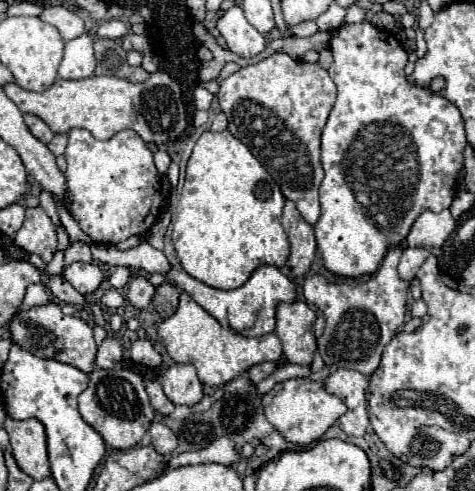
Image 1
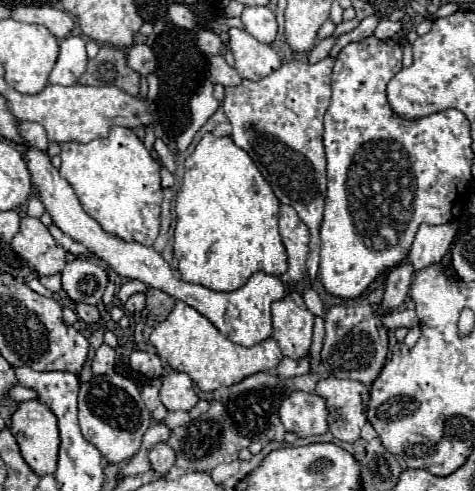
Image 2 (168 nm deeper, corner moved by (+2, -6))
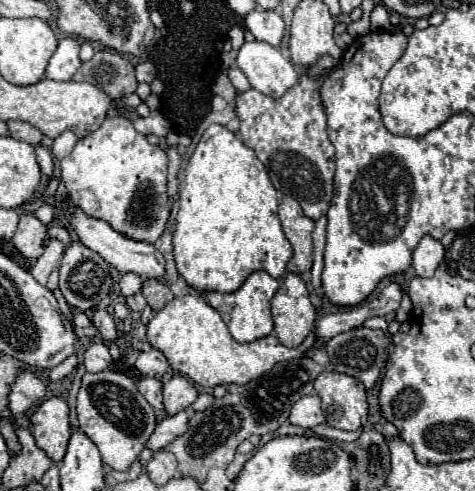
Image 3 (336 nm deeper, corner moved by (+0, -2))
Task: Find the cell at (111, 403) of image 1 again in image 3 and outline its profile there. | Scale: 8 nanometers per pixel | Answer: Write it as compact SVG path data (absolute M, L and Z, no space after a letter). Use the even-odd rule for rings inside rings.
M111 369L83 375L77 395L77 417L79 429L97 445L103 463L115 471L127 471L131 467L145 449L157 423L153 407L137 391L137 385L123 373Z

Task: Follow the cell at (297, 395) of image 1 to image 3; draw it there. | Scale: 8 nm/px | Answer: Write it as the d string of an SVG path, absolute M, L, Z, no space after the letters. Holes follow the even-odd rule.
M305 395L301 397L293 407L291 407L291 417L289 421L293 425L301 425L305 429L317 427L321 423L325 423L325 415L321 411L321 403L317 395Z

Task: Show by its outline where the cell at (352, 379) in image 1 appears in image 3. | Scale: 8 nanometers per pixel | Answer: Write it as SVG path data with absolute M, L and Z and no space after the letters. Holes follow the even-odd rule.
M321 373L315 379L325 419L331 427L357 431L367 421L367 393L361 381L343 373Z

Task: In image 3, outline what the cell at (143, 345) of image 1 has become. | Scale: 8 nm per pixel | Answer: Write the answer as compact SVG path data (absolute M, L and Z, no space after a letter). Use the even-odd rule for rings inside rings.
M151 349L147 353L141 353L137 357L137 363L135 367L141 371L141 375L147 375L147 377L155 377L155 379L163 379L167 369L169 369L169 363L165 359L165 355L157 349Z

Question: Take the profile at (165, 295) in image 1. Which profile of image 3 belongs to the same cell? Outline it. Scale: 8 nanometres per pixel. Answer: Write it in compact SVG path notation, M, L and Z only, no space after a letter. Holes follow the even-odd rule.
M145 279L143 287L141 287L141 293L145 295L145 299L147 299L147 303L153 311L163 309L173 299L171 289L167 285L163 285L161 281L157 281L157 279Z

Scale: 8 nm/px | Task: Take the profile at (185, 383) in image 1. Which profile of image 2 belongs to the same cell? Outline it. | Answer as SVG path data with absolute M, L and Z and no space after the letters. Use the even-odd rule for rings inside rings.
M171 371L167 377L163 377L161 401L169 411L179 411L179 409L189 411L191 407L195 407L199 397L193 389L191 377L179 371Z

